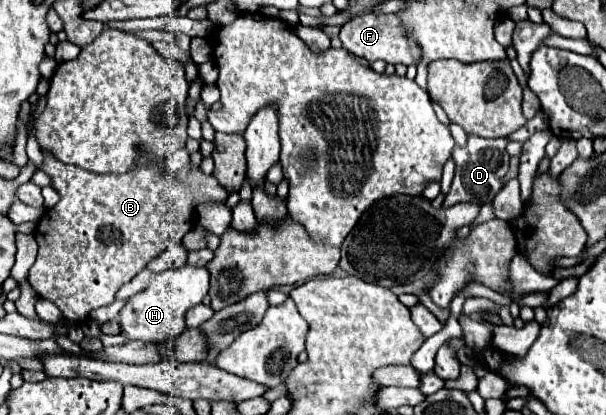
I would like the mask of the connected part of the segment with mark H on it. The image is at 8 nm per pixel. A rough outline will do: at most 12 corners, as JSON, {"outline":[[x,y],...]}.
{"outline":[[185,264],[131,296],[119,324],[129,340],[173,344],[203,302],[209,270]]}

